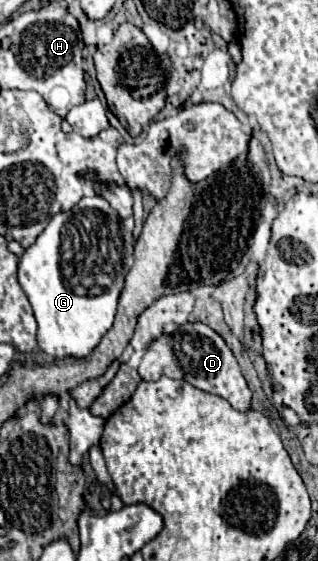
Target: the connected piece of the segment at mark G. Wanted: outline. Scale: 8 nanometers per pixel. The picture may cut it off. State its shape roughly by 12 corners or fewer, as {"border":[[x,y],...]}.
{"border":[[101,196],[51,218],[19,284],[53,358],[113,326],[133,240]]}

